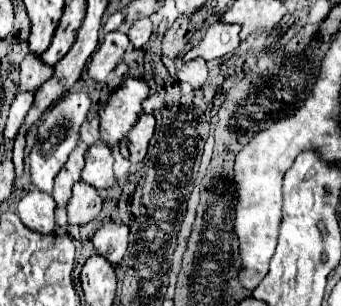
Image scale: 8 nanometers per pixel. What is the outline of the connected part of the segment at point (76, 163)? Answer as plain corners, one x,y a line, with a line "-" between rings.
79,142
77,148
71,152
69,160
65,162
65,166
59,170
57,178
55,178
55,188
53,188
53,198
57,202
59,208
65,206
65,202
69,200
71,188
75,182
81,180
81,170
83,170
83,154
87,152
87,144

